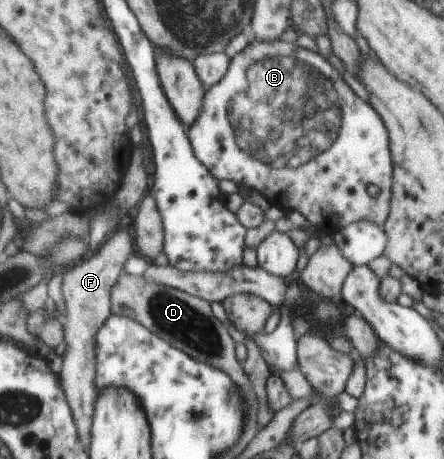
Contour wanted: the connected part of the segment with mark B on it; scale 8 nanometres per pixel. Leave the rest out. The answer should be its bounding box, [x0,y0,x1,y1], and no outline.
[187,38,394,236]

